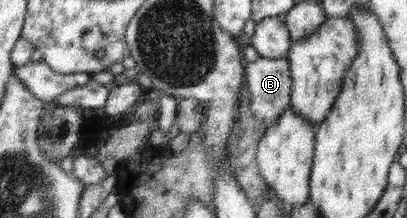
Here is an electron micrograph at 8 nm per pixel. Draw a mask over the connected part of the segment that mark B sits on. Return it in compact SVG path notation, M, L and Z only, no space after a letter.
M260 56L255 61L248 63L245 69L245 88L251 95L251 111L266 126L272 125L283 111L291 104L291 74L286 57Z

